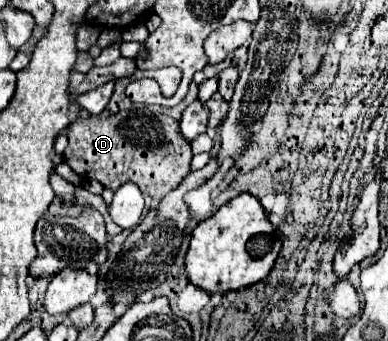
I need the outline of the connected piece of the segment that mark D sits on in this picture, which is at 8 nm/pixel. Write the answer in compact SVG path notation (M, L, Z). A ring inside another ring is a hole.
M167 67L159 70L148 71L136 71L134 75L130 77L122 77L116 81L116 89L114 89L114 95L108 103L108 107L100 113L100 115L94 115L90 117L88 121L82 121L82 119L76 119L70 123L68 127L68 149L64 151L64 161L72 167L72 171L76 175L80 175L84 181L90 181L90 179L96 179L104 185L104 189L110 189L110 191L116 191L120 185L124 185L126 181L132 181L140 187L140 191L144 195L148 195L152 199L152 207L156 207L160 203L160 199L170 193L172 189L176 189L180 185L180 181L190 173L190 161L192 161L192 147L190 147L190 141L186 141L182 135L180 135L180 115L184 111L186 105L190 105L192 101L198 99L198 85L196 83L190 83L190 91L186 95L186 99L182 101L182 105L176 105L176 107L162 107L162 105L138 105L134 101L130 101L124 93L126 85L134 79L140 79L140 77L148 77L155 79L161 88L162 93L166 97L172 96L181 81L182 72L177 67Z

